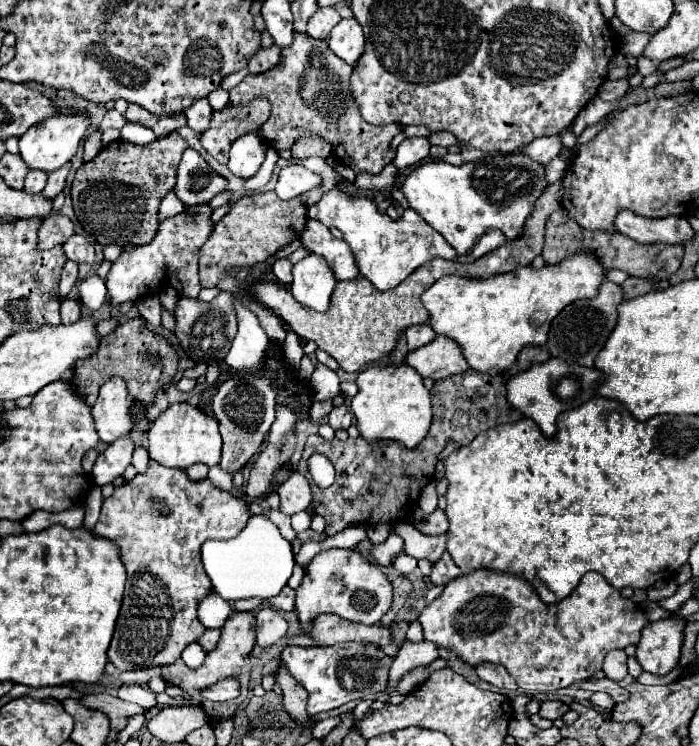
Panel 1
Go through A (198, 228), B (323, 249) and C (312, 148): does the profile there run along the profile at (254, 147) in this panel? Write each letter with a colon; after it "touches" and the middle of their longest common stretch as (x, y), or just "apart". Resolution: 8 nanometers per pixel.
A: apart
B: apart
C: apart

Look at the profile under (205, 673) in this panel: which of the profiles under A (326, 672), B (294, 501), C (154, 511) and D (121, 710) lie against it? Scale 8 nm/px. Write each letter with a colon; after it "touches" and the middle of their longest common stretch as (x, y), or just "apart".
A: apart
B: apart
C: touches (171, 662)
D: apart

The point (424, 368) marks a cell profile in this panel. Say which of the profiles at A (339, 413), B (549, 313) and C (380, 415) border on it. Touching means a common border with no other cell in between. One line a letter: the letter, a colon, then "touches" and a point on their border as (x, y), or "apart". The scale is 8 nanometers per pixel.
A: apart
B: touches (456, 344)
C: touches (414, 369)

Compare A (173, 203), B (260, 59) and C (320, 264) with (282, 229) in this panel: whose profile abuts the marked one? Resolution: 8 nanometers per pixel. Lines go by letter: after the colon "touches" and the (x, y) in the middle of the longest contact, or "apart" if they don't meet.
A: apart
B: apart
C: apart

